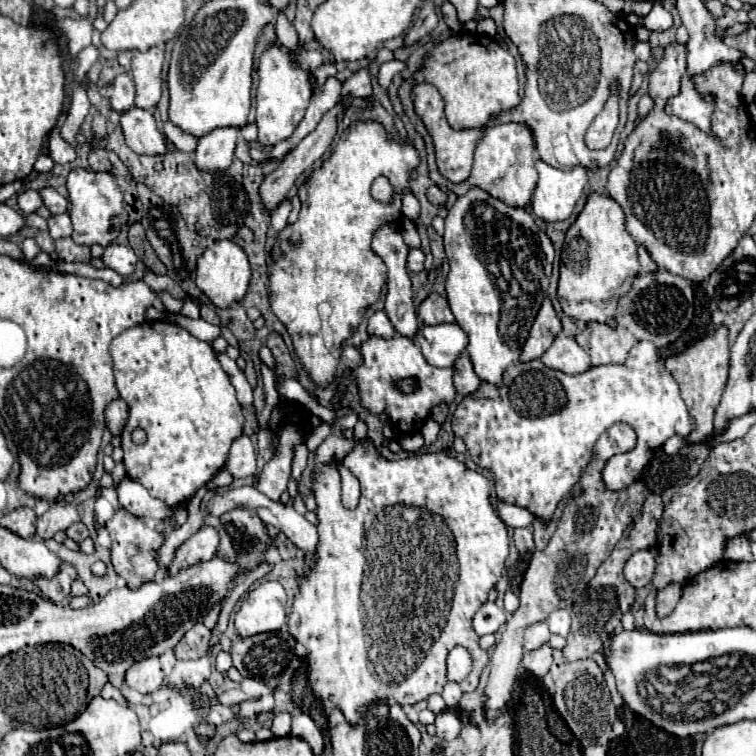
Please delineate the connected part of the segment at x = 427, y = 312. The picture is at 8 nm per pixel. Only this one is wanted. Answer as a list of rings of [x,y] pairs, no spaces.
[[[431,293],[425,297],[425,301],[419,305],[419,311],[417,311],[419,319],[425,323],[425,325],[439,325],[439,323],[455,323],[455,317],[451,313],[451,307],[449,307],[449,301],[439,295],[439,293]]]

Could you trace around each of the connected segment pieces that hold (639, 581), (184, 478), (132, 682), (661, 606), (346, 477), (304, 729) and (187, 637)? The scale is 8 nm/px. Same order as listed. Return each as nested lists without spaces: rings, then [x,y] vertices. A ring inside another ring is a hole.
[[[651,549],[637,551],[625,563],[625,571],[627,571],[625,577],[635,589],[639,589],[639,587],[645,587],[651,583],[653,575],[655,575],[655,567],[657,567],[657,561],[655,561],[655,553]]]
[[[145,321],[127,329],[113,339],[111,357],[117,391],[129,405],[129,419],[121,433],[127,475],[139,481],[153,497],[165,501],[171,507],[187,501],[201,485],[205,485],[219,469],[223,469],[231,443],[243,433],[241,405],[227,373],[221,369],[221,363],[217,361],[209,343],[195,339],[191,333],[187,333],[187,329],[169,321]],[[135,427],[141,427],[147,433],[147,441],[143,445],[135,445],[131,441]]]
[[[149,657],[145,661],[139,661],[125,675],[125,683],[139,693],[159,691],[159,687],[163,685],[163,679],[165,679],[165,673],[163,673],[161,661],[157,657]]]
[[[669,583],[665,588],[658,591],[656,600],[658,601],[658,613],[661,618],[669,615],[677,605],[681,597],[681,587],[679,583]]]
[[[343,466],[339,468],[339,473],[342,483],[346,484],[346,494],[342,494],[343,505],[348,509],[355,509],[360,498],[359,481]]]
[[[305,713],[295,715],[295,735],[305,739],[311,745],[315,755],[323,753],[323,749],[325,749],[323,735],[321,735],[321,731],[317,729],[317,725],[313,723],[313,719],[309,715],[305,715]]]
[[[197,623],[175,645],[175,657],[177,659],[199,659],[199,657],[203,657],[209,649],[209,637],[211,637],[211,631],[203,623]]]

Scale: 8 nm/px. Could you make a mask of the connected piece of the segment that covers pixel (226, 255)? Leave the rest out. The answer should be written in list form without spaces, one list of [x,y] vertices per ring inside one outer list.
[[[229,239],[215,241],[213,247],[205,249],[205,253],[197,259],[197,287],[211,299],[213,305],[225,309],[231,307],[233,303],[241,303],[243,297],[247,295],[251,281],[251,263],[247,253]]]

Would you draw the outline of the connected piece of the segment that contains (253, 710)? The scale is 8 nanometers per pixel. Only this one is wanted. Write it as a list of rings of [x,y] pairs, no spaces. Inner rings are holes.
[[[270,693],[268,698],[259,698],[255,701],[244,701],[240,703],[239,715],[241,718],[257,716],[260,713],[272,711],[274,705],[273,693]]]

